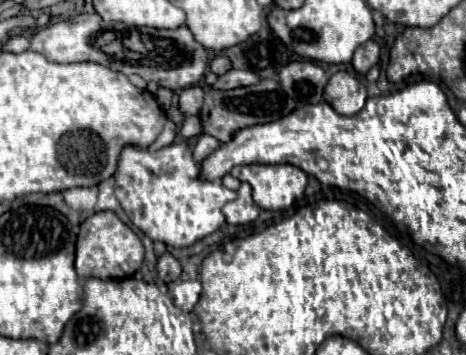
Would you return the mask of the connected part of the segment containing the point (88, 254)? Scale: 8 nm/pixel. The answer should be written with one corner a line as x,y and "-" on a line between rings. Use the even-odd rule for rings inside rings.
99,211
81,223
81,231
77,235
77,257
74,260
79,277
97,277
97,279
131,277
141,267
143,257
145,251
141,239
113,211

